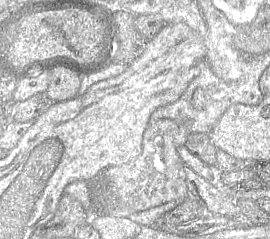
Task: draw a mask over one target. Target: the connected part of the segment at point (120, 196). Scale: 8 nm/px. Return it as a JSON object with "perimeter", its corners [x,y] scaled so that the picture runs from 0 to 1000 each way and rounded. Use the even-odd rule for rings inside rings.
{"perimeter":[[[633,498],[552,515],[530,561],[526,640],[478,682],[396,703],[333,766],[352,891],[478,908],[493,891],[696,828],[681,682],[659,623],[685,607],[704,561],[685,527]]]}

